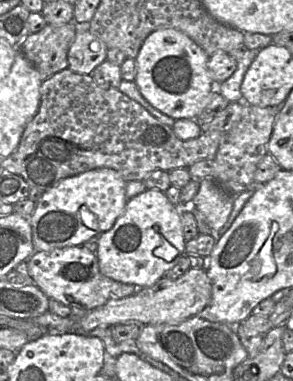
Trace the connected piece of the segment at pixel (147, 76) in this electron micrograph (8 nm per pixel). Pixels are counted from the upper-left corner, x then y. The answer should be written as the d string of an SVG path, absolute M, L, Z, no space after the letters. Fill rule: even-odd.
M161 28L144 40L136 57L135 83L142 96L157 110L174 119L194 119L208 103L215 83L207 68L209 56L183 32Z

